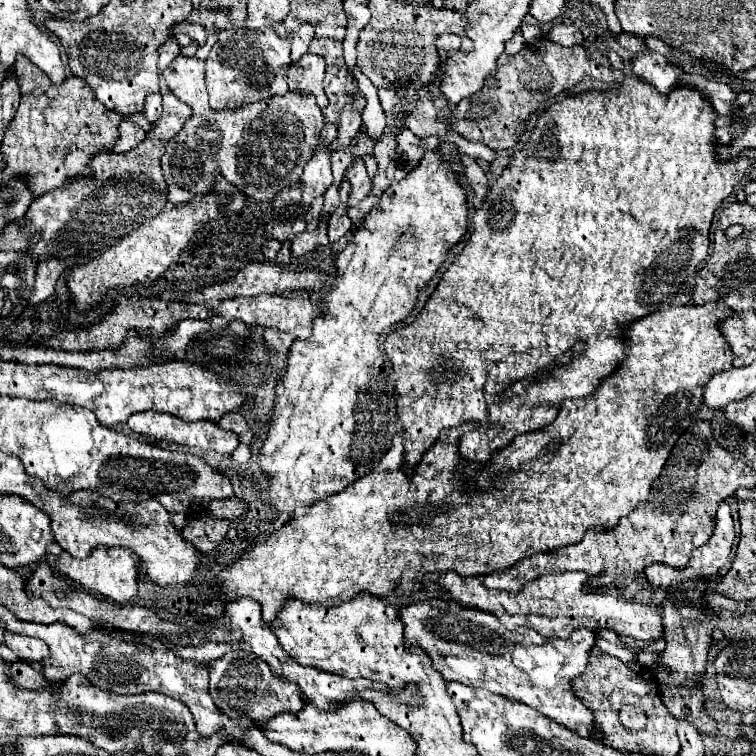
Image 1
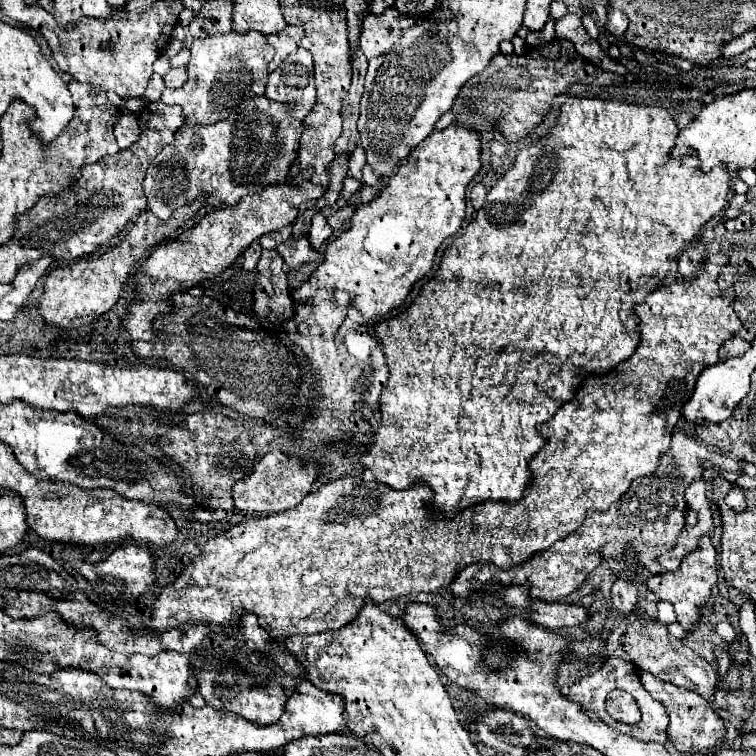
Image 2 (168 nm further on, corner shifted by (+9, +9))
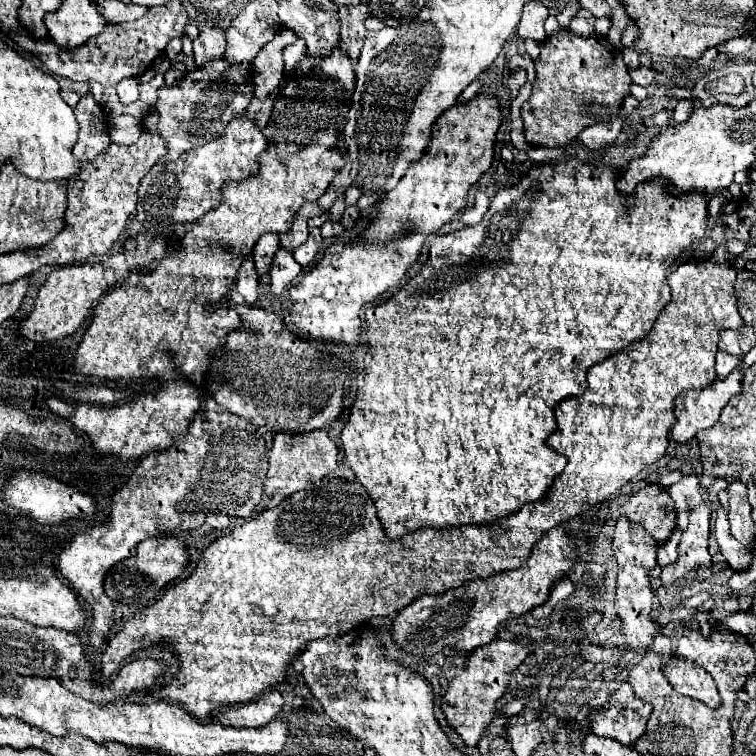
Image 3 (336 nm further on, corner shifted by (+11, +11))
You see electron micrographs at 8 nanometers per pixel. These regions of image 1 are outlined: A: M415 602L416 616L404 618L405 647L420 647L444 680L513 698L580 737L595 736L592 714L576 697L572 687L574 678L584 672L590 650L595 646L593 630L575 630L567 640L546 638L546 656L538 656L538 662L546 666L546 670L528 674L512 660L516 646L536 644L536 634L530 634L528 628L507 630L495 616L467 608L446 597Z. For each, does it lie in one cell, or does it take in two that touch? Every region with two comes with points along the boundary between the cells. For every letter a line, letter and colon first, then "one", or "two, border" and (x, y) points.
A: one

